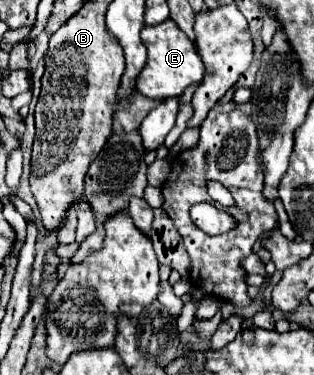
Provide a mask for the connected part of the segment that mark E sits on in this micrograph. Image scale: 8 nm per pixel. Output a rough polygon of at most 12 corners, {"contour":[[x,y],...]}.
{"contour":[[167,19],[141,31],[137,91],[177,97],[207,75],[195,43]]}

